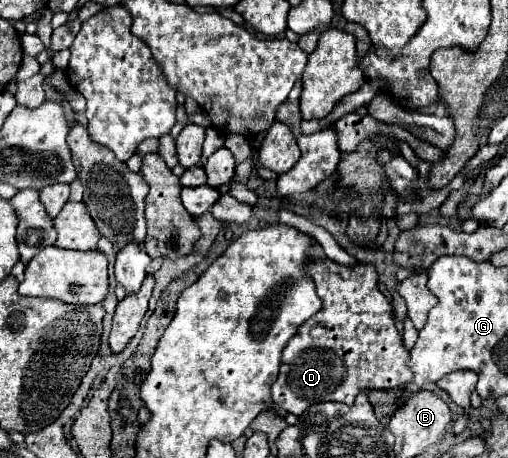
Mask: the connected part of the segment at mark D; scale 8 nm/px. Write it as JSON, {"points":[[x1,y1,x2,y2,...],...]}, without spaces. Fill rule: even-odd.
{"points":[[315,257,311,259,307,271,315,279,317,295,321,297,323,307,299,327,297,335,283,349,281,371,271,387,273,401,281,405,287,413,301,415,307,407,315,403,339,401,351,405,361,391,403,387,407,379,411,379,411,371,407,371,405,367,409,351,405,349,403,335,397,331,395,321,391,317,391,305,377,287,375,267,363,263,357,263,355,267,345,267,331,259]]}

